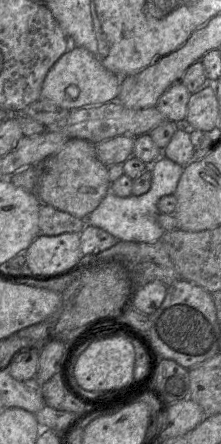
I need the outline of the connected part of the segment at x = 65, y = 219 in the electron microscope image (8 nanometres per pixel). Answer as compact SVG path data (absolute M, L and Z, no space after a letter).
M41 203L39 211L40 234L57 236L63 233L81 233L85 226L85 220Z

